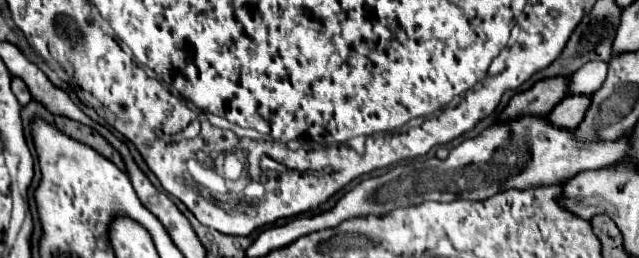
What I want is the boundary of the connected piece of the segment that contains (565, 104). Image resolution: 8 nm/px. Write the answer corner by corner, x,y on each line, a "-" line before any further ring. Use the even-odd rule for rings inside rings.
573,95
573,97
565,97
561,103
557,103
557,107
547,115
549,123
559,127
559,129
575,129
581,119
583,119
583,111
587,111
587,103
589,103
589,95

